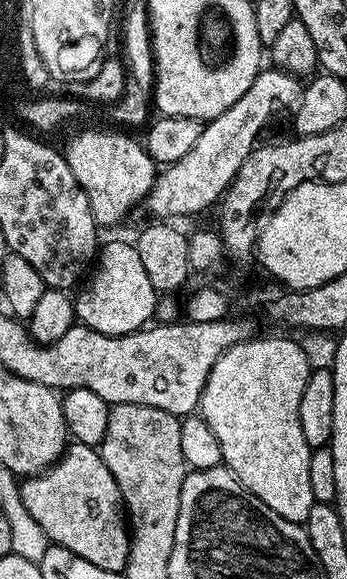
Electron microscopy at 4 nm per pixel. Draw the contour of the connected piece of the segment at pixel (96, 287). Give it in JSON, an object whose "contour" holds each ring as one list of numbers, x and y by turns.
{"contour":[[121,240,104,243,98,251,92,272,89,282,78,296,76,294,73,302,76,319,80,323,98,333,123,336,140,330,154,317,159,294,149,281,149,274,134,243]]}

